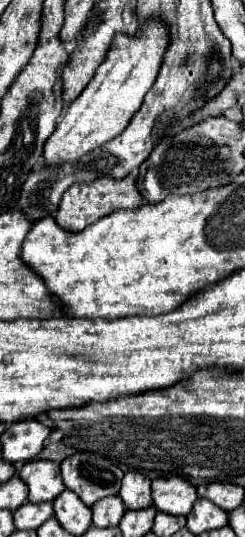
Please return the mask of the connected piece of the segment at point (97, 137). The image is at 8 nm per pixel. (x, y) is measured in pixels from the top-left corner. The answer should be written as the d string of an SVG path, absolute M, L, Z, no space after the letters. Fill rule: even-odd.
M148 21L142 29L142 37L136 39L128 39L126 35L116 37L112 49L108 51L106 61L98 67L90 85L80 93L78 99L74 99L68 105L66 113L56 125L56 131L46 141L44 161L50 165L58 161L74 161L118 137L128 127L130 119L140 109L144 95L152 87L162 57L166 53L166 45L168 45L168 31L160 21Z

